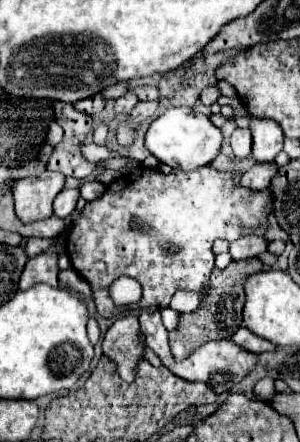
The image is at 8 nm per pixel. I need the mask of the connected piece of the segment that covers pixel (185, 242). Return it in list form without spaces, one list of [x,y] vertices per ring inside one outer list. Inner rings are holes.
[[[202,166],[202,168],[190,170],[190,172],[182,172],[182,170],[176,172],[176,170],[172,170],[170,174],[162,174],[162,172],[158,172],[158,170],[146,170],[146,168],[142,168],[142,170],[136,170],[136,172],[130,172],[130,174],[124,174],[124,176],[116,178],[98,200],[92,200],[92,202],[88,202],[88,204],[84,206],[80,220],[78,220],[78,222],[70,228],[70,232],[68,232],[68,238],[66,238],[66,254],[68,254],[70,262],[72,262],[72,268],[74,268],[74,270],[90,284],[90,288],[94,290],[94,302],[96,302],[98,316],[102,316],[102,318],[114,318],[114,316],[124,314],[126,310],[136,310],[136,308],[144,310],[144,308],[150,308],[150,306],[164,308],[164,306],[170,304],[170,298],[174,296],[176,290],[198,290],[198,292],[204,292],[206,282],[208,282],[208,276],[210,276],[212,266],[214,266],[214,254],[212,254],[212,244],[214,244],[214,240],[218,240],[218,238],[222,238],[222,240],[236,240],[236,238],[240,238],[240,236],[244,236],[244,234],[252,234],[252,232],[254,232],[254,234],[262,234],[264,228],[266,228],[266,216],[268,216],[270,208],[272,208],[272,206],[270,206],[270,190],[254,192],[254,190],[250,190],[250,188],[242,188],[242,186],[238,186],[238,184],[232,182],[232,174],[230,174],[230,172],[218,172],[218,170],[214,170],[212,166]],[[120,276],[130,276],[130,278],[134,278],[134,280],[140,282],[140,286],[142,286],[142,300],[140,300],[138,304],[122,306],[122,308],[120,308],[120,306],[116,306],[116,304],[110,300],[108,288],[110,288],[110,284],[112,284],[116,278],[120,278]]]

